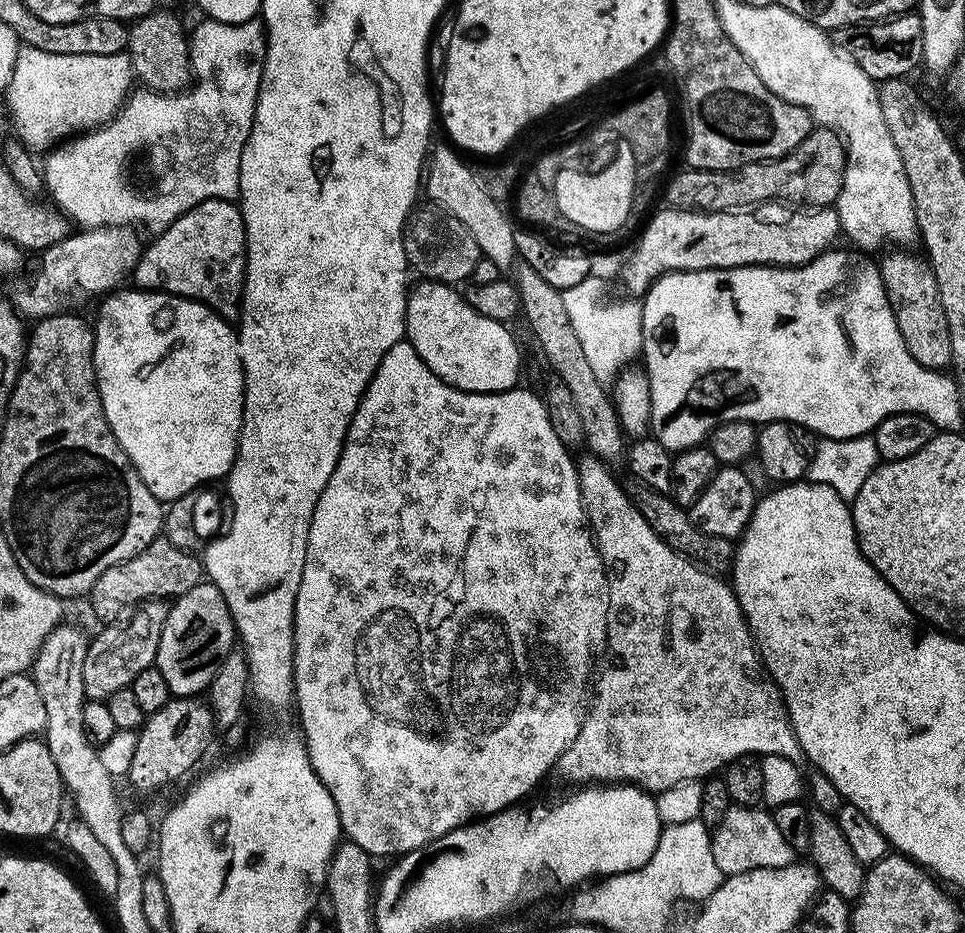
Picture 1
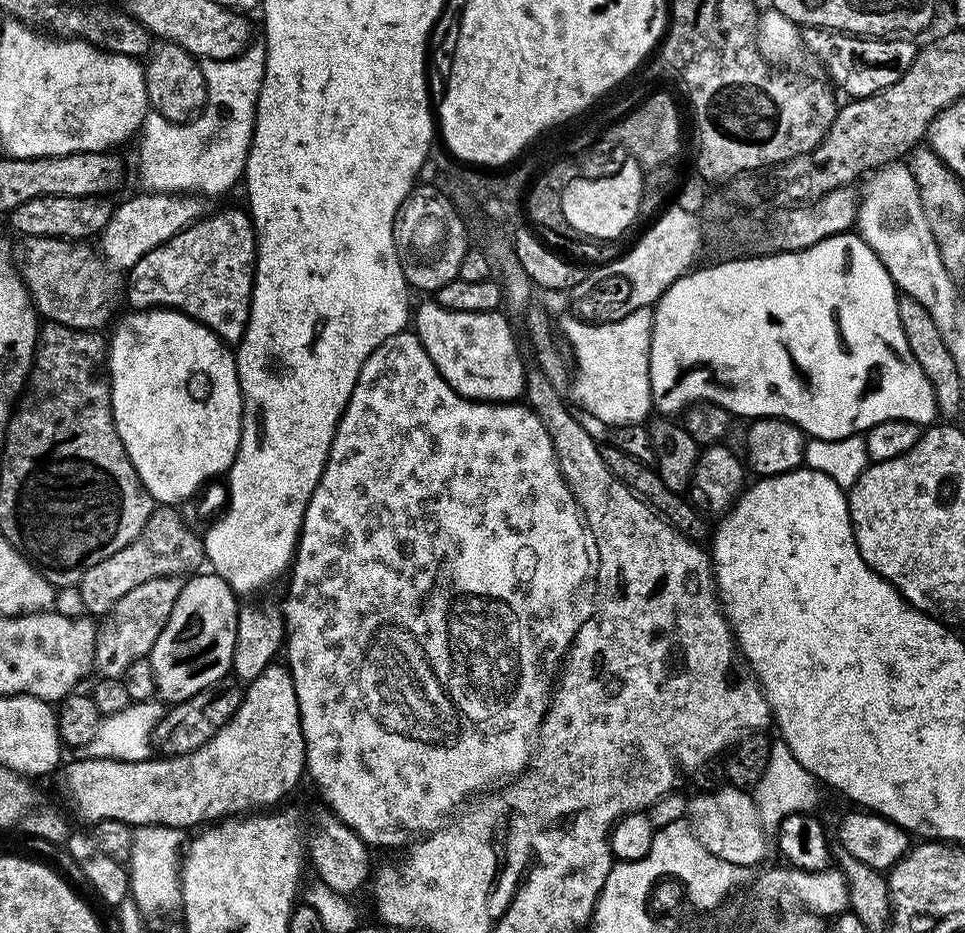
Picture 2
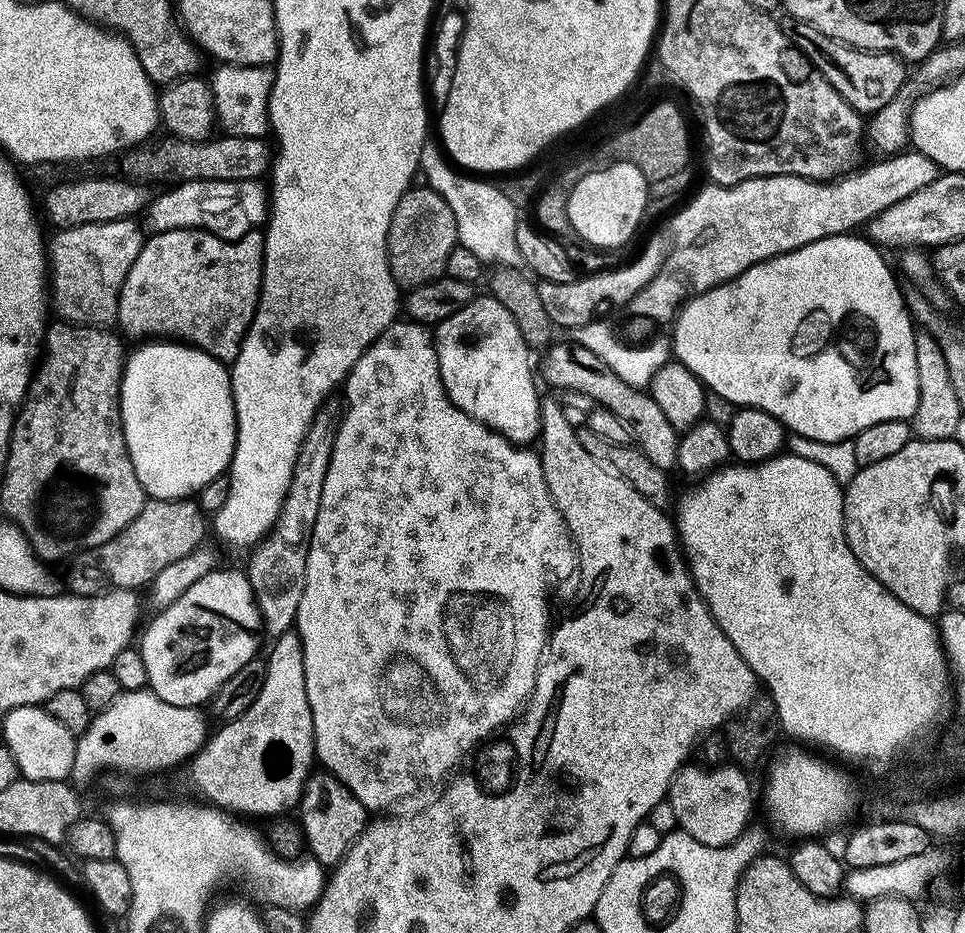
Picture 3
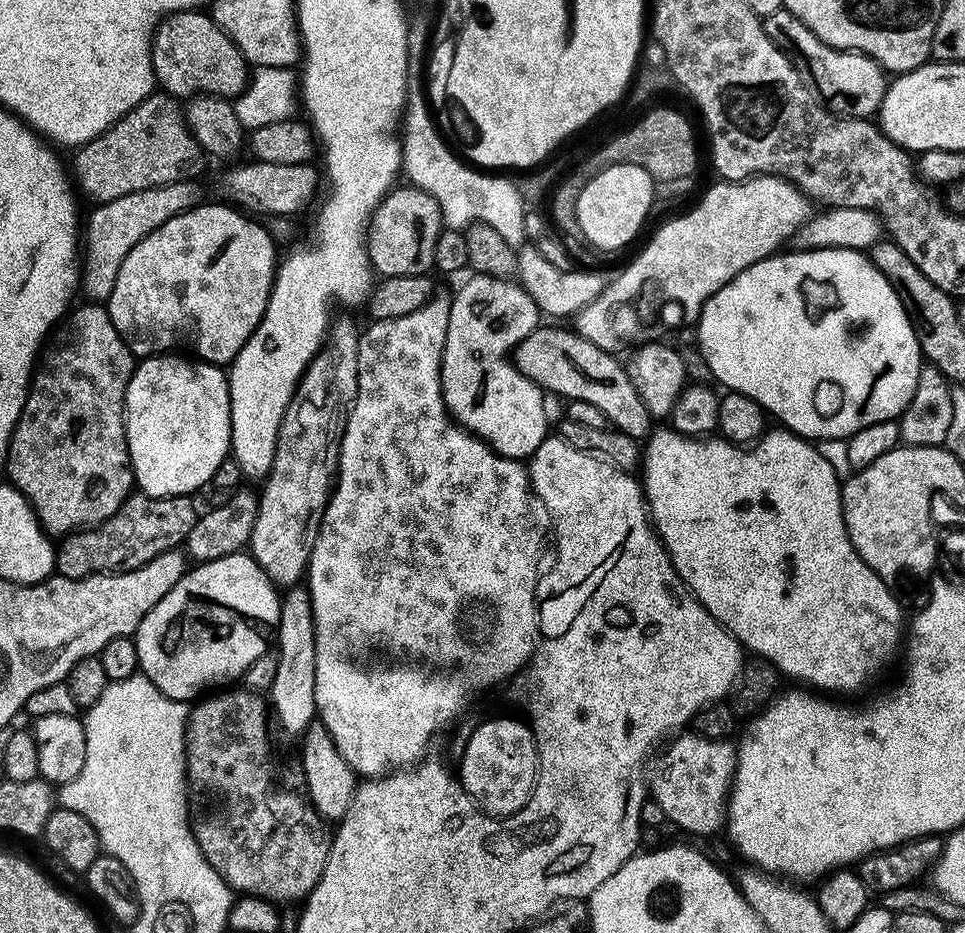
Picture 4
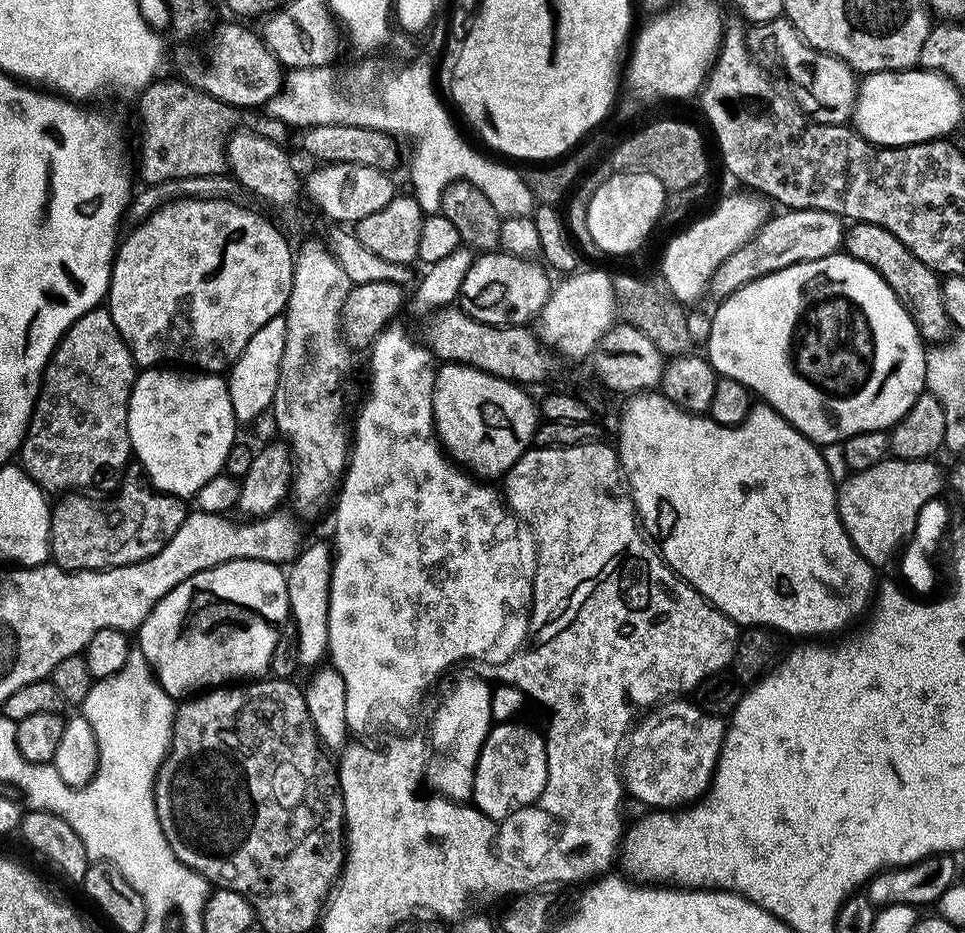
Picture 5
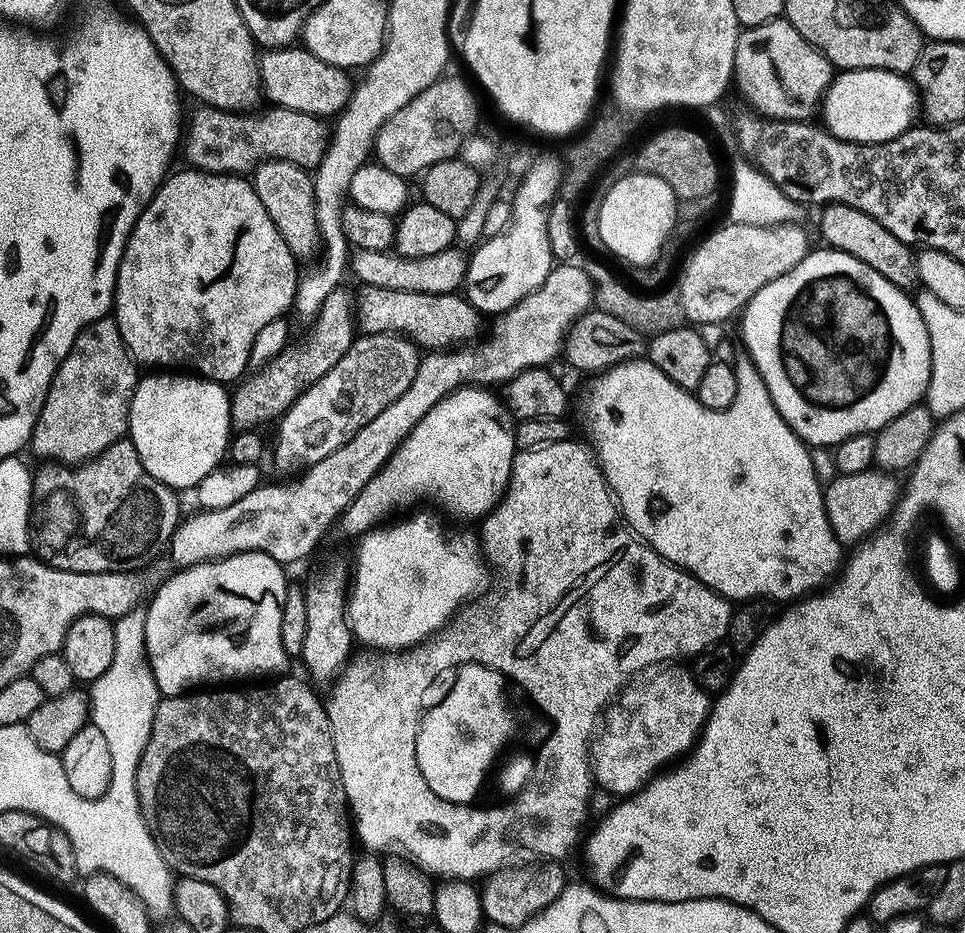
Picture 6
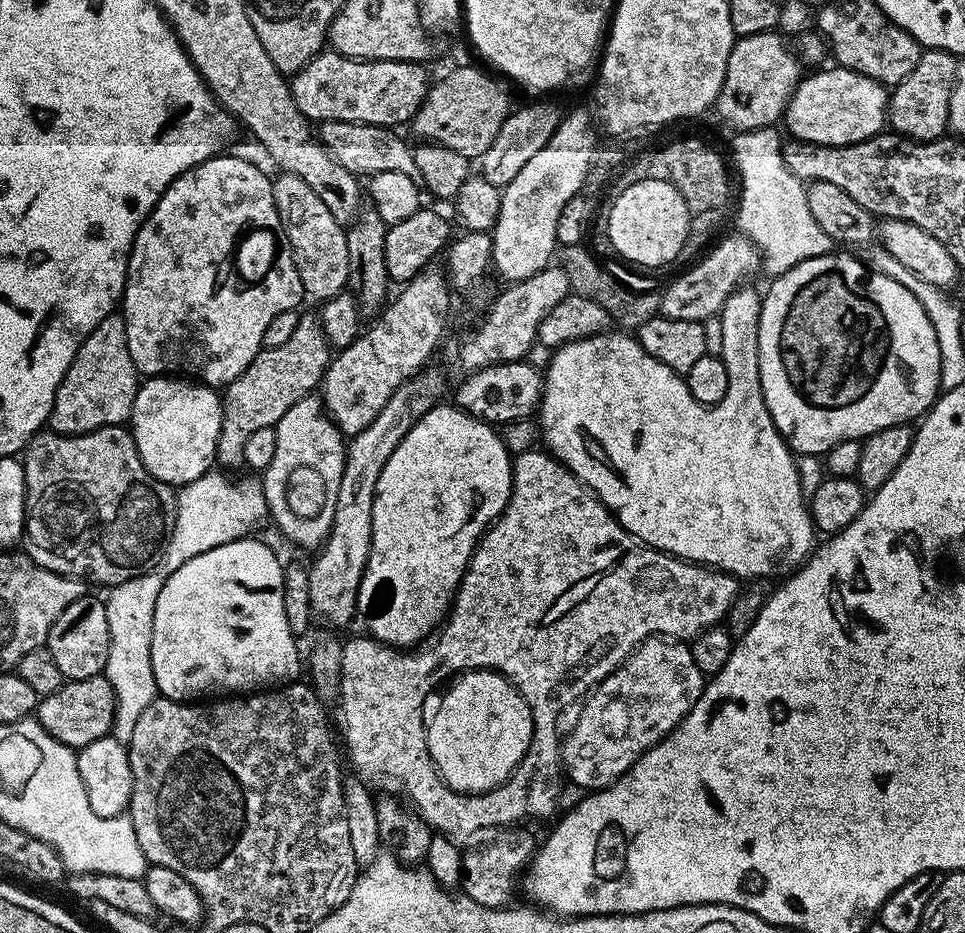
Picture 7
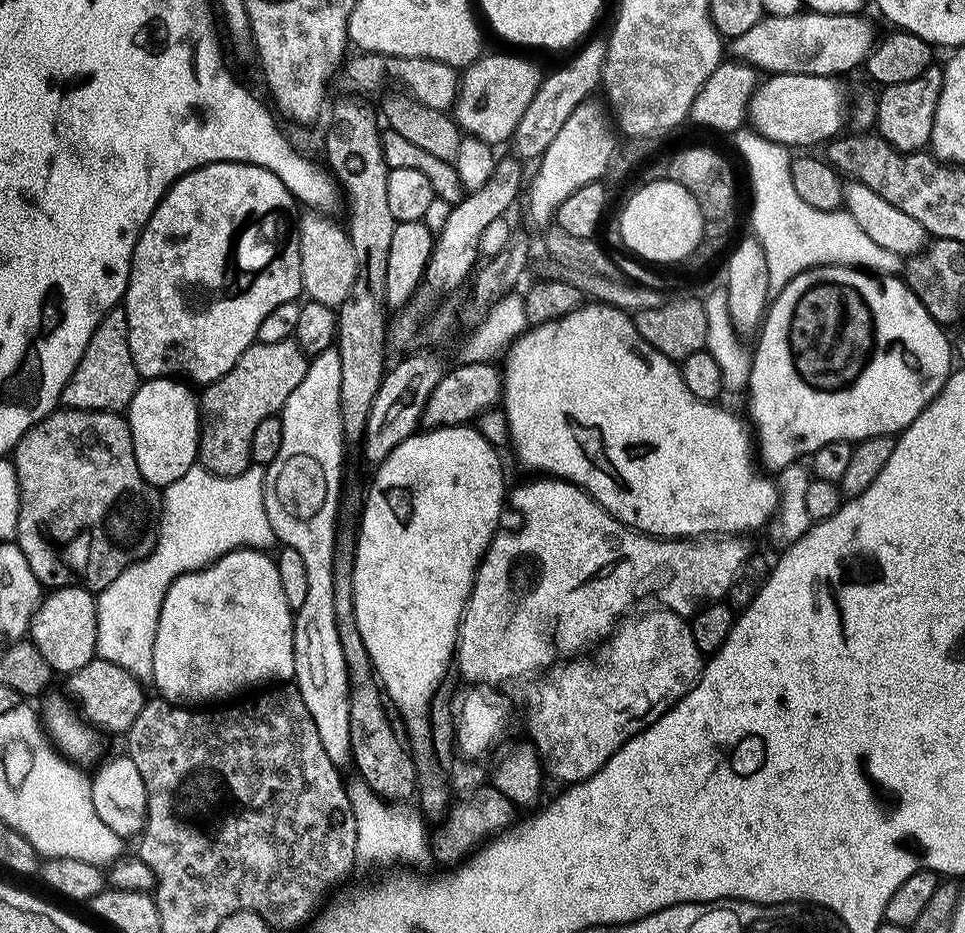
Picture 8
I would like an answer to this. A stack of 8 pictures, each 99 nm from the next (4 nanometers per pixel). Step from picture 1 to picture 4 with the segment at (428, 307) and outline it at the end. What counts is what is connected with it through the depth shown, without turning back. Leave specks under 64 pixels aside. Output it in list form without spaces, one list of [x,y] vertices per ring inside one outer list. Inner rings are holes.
[[[479,274],[469,275],[470,278],[461,286],[452,296],[452,305],[450,306],[450,326],[446,330],[446,346],[444,347],[444,357],[440,363],[440,385],[442,386],[442,394],[444,395],[444,404],[448,408],[449,417],[459,427],[471,432],[472,435],[480,437],[484,443],[489,444],[494,451],[500,456],[509,456],[512,460],[523,461],[530,458],[534,454],[534,450],[538,450],[538,446],[546,439],[548,433],[548,412],[544,409],[545,393],[534,382],[530,382],[530,378],[526,378],[521,374],[515,363],[510,359],[510,353],[515,349],[517,344],[522,342],[522,338],[526,338],[541,323],[542,313],[538,305],[535,304],[534,298],[530,296],[523,285],[515,279],[504,279],[502,277],[486,276]]]

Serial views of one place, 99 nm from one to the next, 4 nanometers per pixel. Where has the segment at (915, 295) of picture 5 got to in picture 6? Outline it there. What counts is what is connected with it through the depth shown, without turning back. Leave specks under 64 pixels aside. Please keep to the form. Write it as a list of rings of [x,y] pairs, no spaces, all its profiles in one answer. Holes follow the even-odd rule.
[[[825,204],[819,209],[820,212],[820,236],[825,245],[837,248],[840,252],[850,254],[858,258],[858,262],[866,262],[882,278],[886,278],[894,286],[905,290],[917,287],[916,260],[914,252],[909,245],[903,244],[882,222],[870,218],[870,214],[862,214],[862,210],[854,210],[854,206],[845,204]]]

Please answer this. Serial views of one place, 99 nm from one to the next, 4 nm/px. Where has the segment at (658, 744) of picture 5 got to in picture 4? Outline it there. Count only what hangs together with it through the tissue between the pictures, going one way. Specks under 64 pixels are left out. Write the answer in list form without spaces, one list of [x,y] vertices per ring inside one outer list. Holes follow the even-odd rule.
[[[684,730],[667,741],[655,760],[646,788],[651,799],[664,809],[667,823],[677,824],[682,831],[696,836],[708,836],[719,828],[721,831],[726,824],[728,790],[736,772],[736,744],[728,738],[711,740],[695,730]]]

